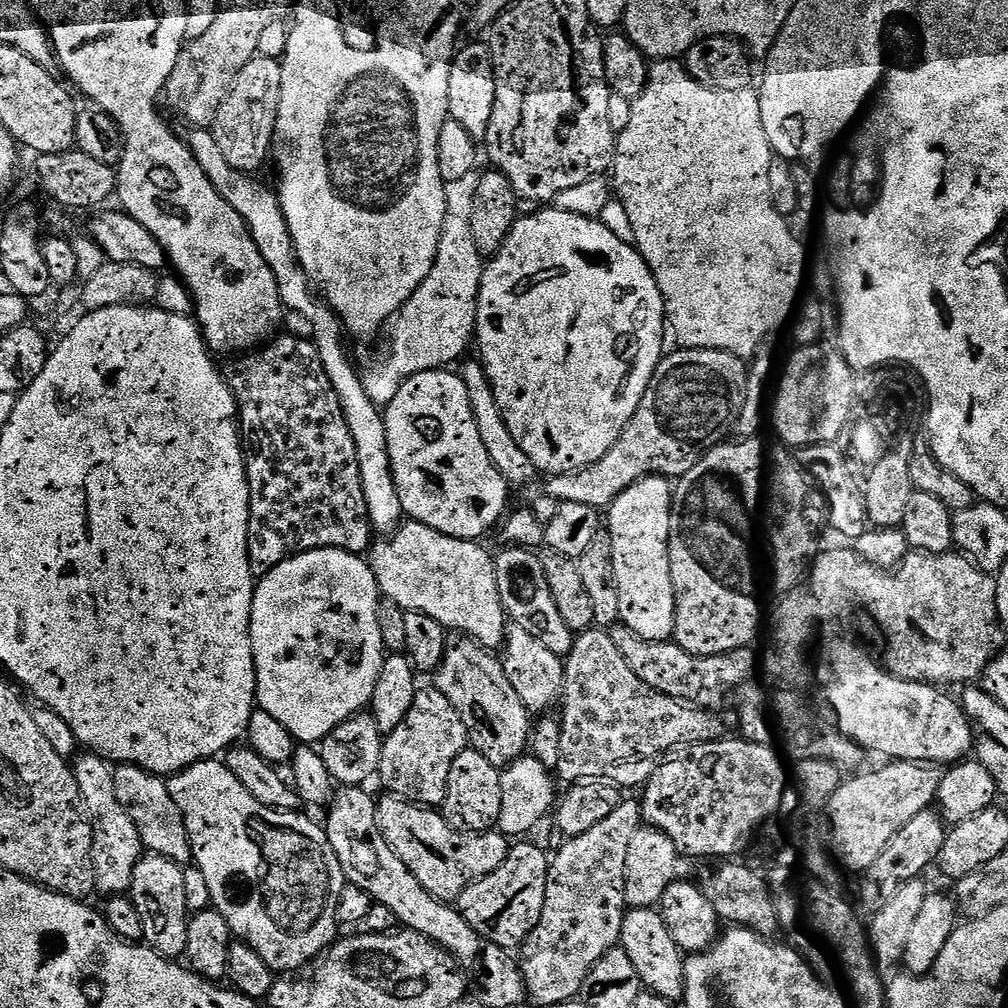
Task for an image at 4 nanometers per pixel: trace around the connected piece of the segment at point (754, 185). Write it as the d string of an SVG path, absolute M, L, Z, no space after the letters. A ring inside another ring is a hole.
M675 59L662 60L653 63L648 70L648 85L646 90L642 90L642 94L637 100L632 101L632 109L630 110L630 122L626 126L626 130L622 130L618 133L618 139L616 142L616 159L614 161L614 167L611 169L610 176L614 181L614 192L618 197L619 202L625 207L627 217L630 218L630 223L634 228L634 238L636 243L634 245L637 252L648 264L648 269L654 274L654 278L658 282L658 290L662 294L664 299L664 315L666 317L667 327L676 335L676 340L681 349L693 350L696 348L712 348L715 352L729 352L735 356L741 358L751 358L761 351L764 339L767 338L771 332L776 332L788 319L792 316L792 311L796 308L796 303L800 300L800 295L803 294L804 288L806 292L806 252L805 249L800 249L798 241L792 237L792 232L788 229L789 221L785 217L778 215L775 212L774 206L771 204L770 196L770 183L769 183L769 169L771 160L774 157L770 142L766 138L766 130L762 126L762 110L760 109L759 95L752 88L746 90L710 90L706 86L702 86L693 76L688 75L687 71Z

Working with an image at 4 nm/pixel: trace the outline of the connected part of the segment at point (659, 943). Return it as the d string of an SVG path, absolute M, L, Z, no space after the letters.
M635 908L624 918L620 931L620 944L626 950L634 970L638 970L640 983L649 992L671 1002L680 1002L684 998L684 962L680 947L670 938L670 930L664 925L664 917L652 908Z

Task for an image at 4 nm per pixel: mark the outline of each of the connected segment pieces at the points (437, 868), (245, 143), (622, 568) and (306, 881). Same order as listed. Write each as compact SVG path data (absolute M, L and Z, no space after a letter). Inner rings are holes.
M387 798L376 806L376 821L382 838L394 854L418 878L418 882L436 900L459 901L470 885L489 876L508 856L509 837L499 830L491 832L459 832L444 820L439 811L401 800Z
M259 54L250 62L246 62L246 66L242 66L242 74L234 78L234 86L226 102L222 102L212 123L210 131L215 142L218 142L218 147L229 166L238 172L256 174L267 160L269 163L276 138L278 98L282 82L280 66L281 61L271 60Z
M647 476L627 488L606 509L606 536L612 542L620 620L623 627L631 630L635 636L654 644L673 639L676 617L676 599L668 553L673 491L673 485L667 479Z
M216 758L199 760L197 764L185 768L183 772L175 773L168 780L168 789L174 802L178 802L178 810L182 810L184 815L192 847L192 859L195 867L202 870L202 875L206 878L206 886L210 886L212 908L218 914L222 914L222 918L226 918L233 937L237 941L249 944L260 955L262 962L266 962L266 966L270 966L273 973L276 974L295 973L292 971L296 968L296 956L312 956L315 952L320 954L332 947L338 936L336 933L336 928L338 929L336 911L340 905L340 896L344 893L346 881L342 866L328 841L327 831L321 825L319 828L310 817L300 816L299 811L277 812L274 808L262 806L262 802L258 802L258 798L254 798L254 794L250 794L250 790L246 790L246 786L242 786L242 782L238 782L238 778L234 778L234 774L230 774L230 770L225 764Z

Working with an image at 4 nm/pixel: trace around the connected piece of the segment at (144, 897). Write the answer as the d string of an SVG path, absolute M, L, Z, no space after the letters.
M141 855L138 866L134 870L130 899L138 910L138 914L142 914L143 943L151 946L166 960L175 961L183 957L190 919L186 906L184 868L173 860L167 860L161 856Z

